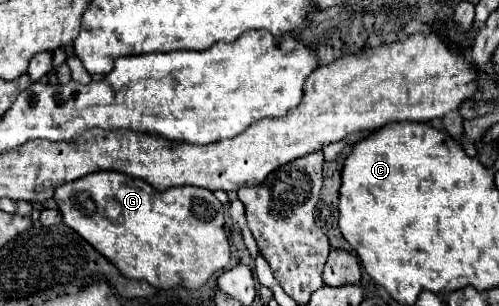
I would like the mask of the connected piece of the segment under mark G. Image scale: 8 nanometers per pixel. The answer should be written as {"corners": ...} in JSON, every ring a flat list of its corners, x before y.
{"corners":[[95,172,95,174,89,174,85,178,79,178,79,180,73,180,69,184,63,184,55,190,55,202,61,210,61,216,63,216,63,222,77,230,77,234,81,234,101,256,105,256,111,264,117,266,117,270,127,276,127,278,135,278,135,280,147,280,151,286,155,288,173,288,173,286,183,286,183,288,189,288,189,290,197,290,201,288,217,270,223,270,227,264,229,264,229,240,227,240,227,234,225,234,225,220,223,220,223,204,213,196,213,192,205,190,205,188,193,188,193,186,173,186,169,190,163,190,163,192,153,192,153,188,149,184,145,184,143,180,135,180,131,176,125,176,121,172]]}

